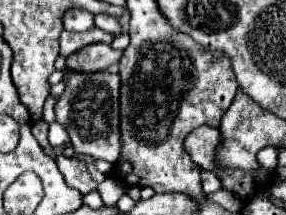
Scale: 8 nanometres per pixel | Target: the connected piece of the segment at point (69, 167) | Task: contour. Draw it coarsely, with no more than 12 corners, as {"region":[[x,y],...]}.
{"region":[[55,158],[67,186],[83,196],[97,190],[83,160]]}

